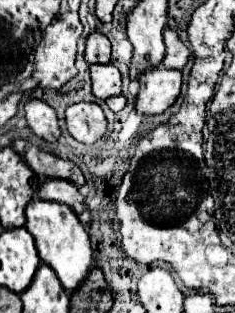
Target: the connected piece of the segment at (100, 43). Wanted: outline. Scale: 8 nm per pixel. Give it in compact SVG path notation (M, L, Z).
M95 31L87 37L85 61L87 63L109 63L111 61L111 43L103 33Z

